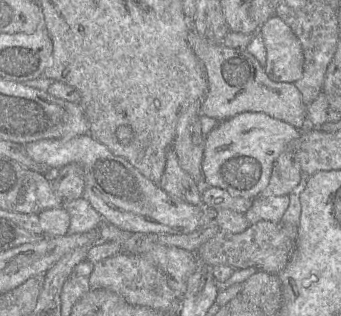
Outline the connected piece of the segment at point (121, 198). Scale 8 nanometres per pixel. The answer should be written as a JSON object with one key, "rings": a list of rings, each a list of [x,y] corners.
{"rings":[[[89,133],[27,143],[25,150],[30,158],[51,173],[67,164],[79,164],[84,172],[83,197],[104,221],[122,230],[133,233],[188,234],[207,223],[216,223],[221,231],[241,233],[249,226],[243,213],[229,209],[214,211],[203,203],[193,205],[170,196],[126,159],[111,153]]]}

